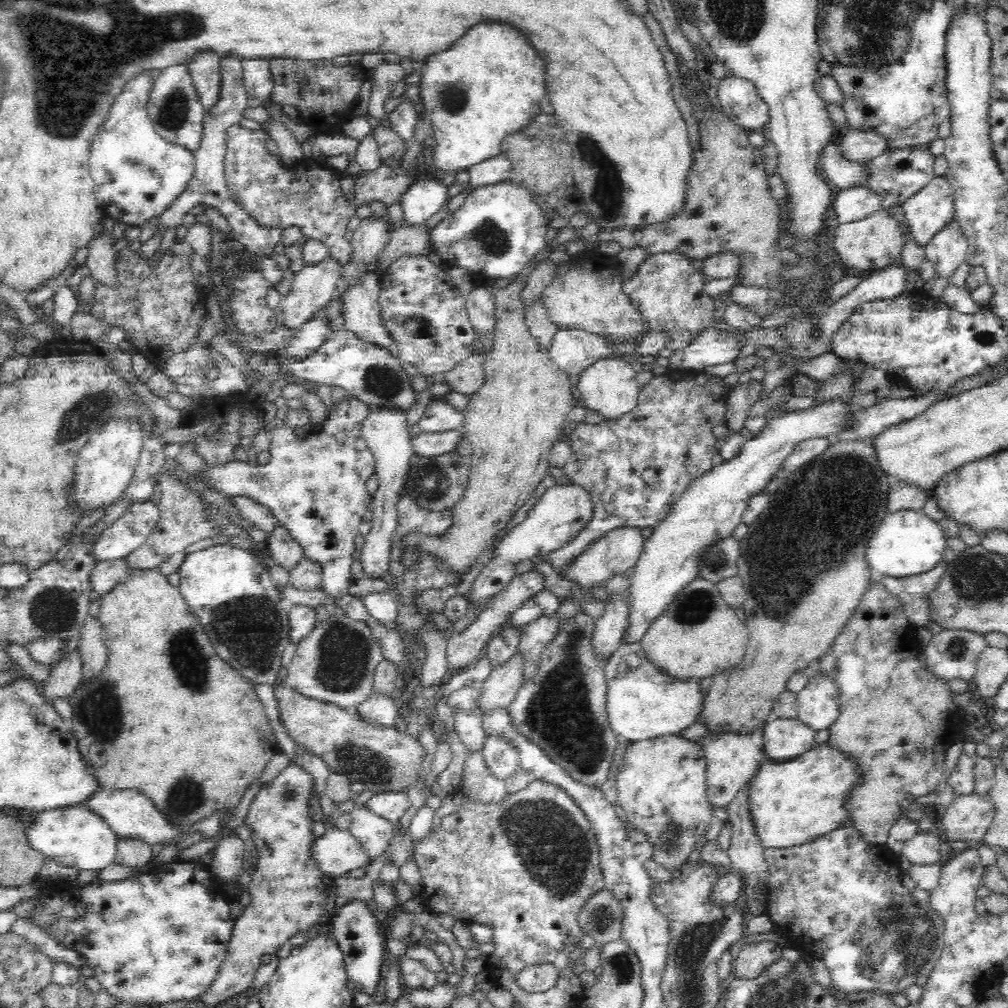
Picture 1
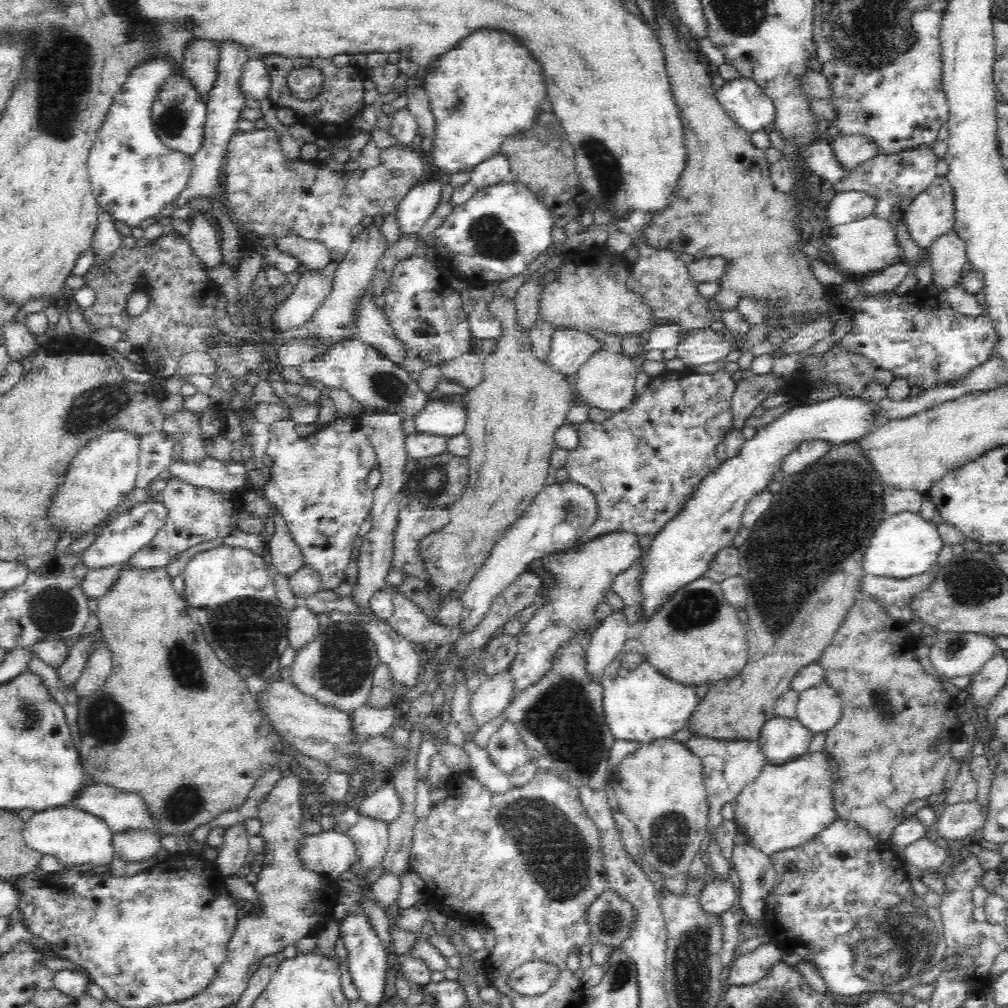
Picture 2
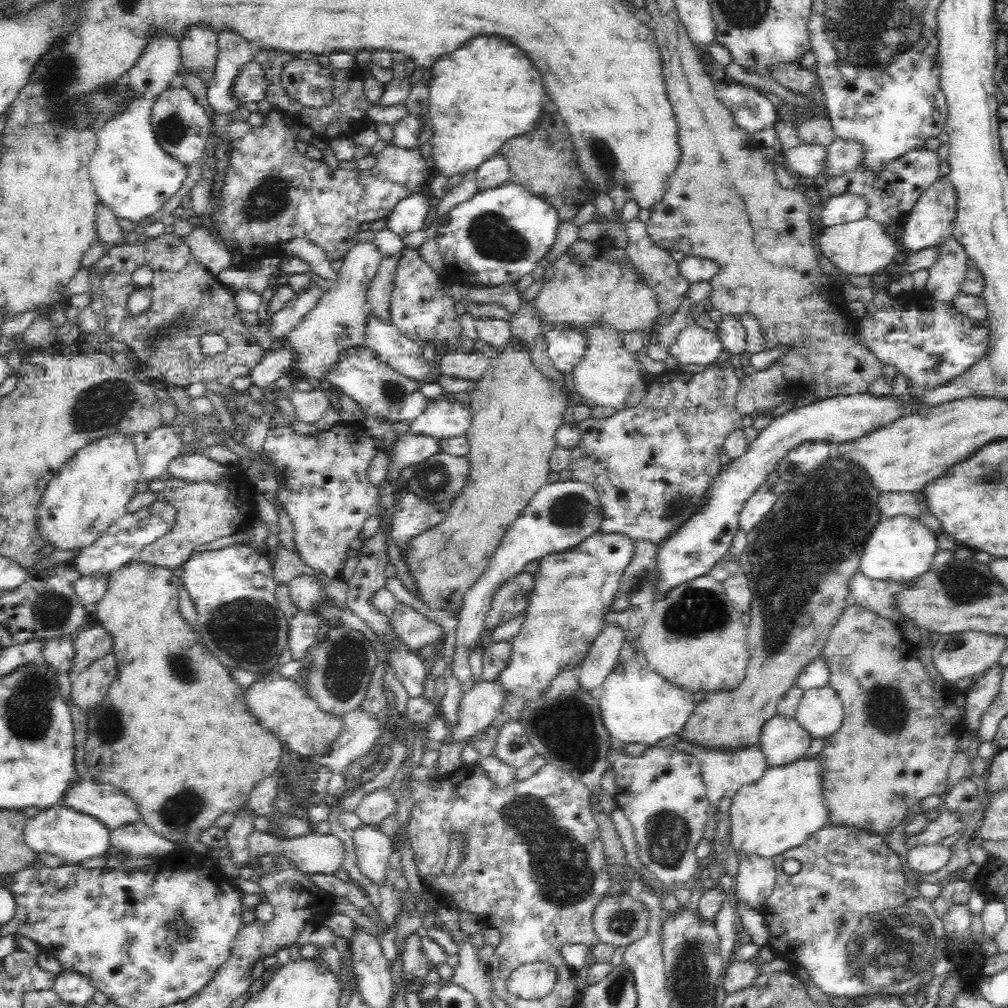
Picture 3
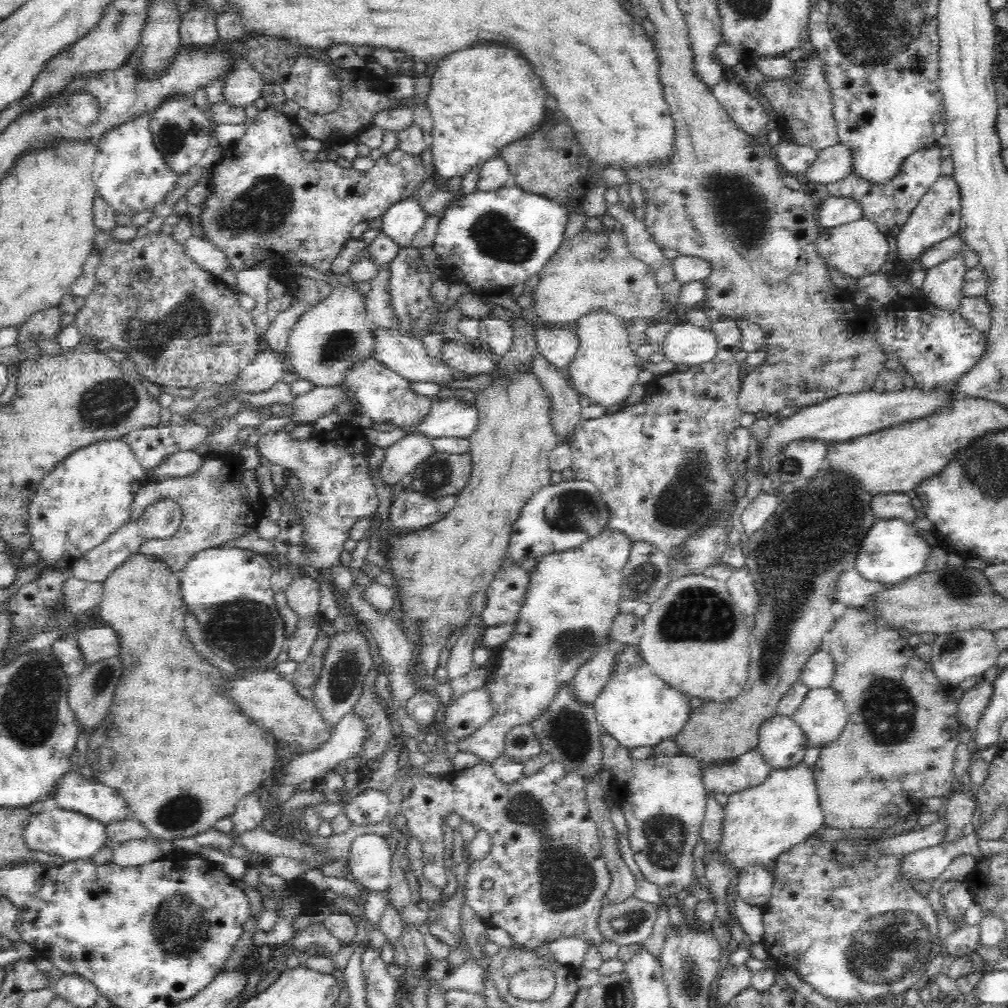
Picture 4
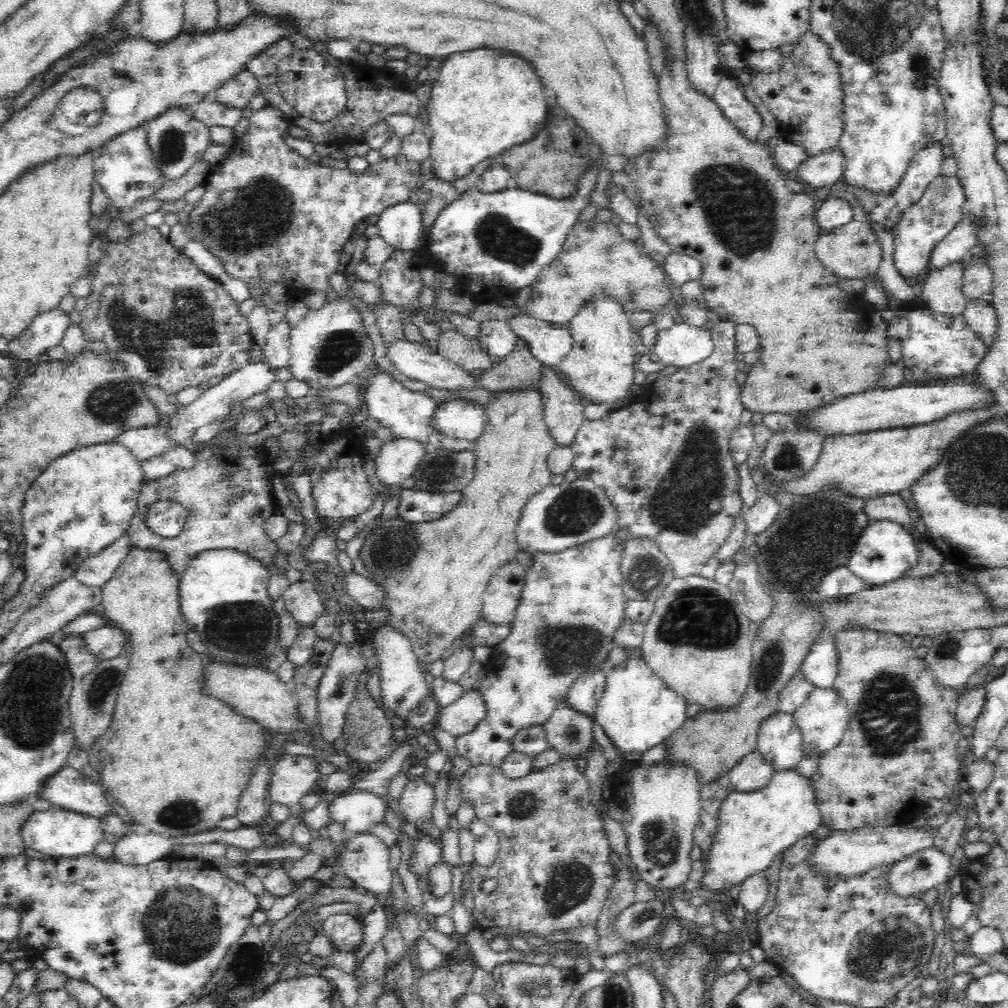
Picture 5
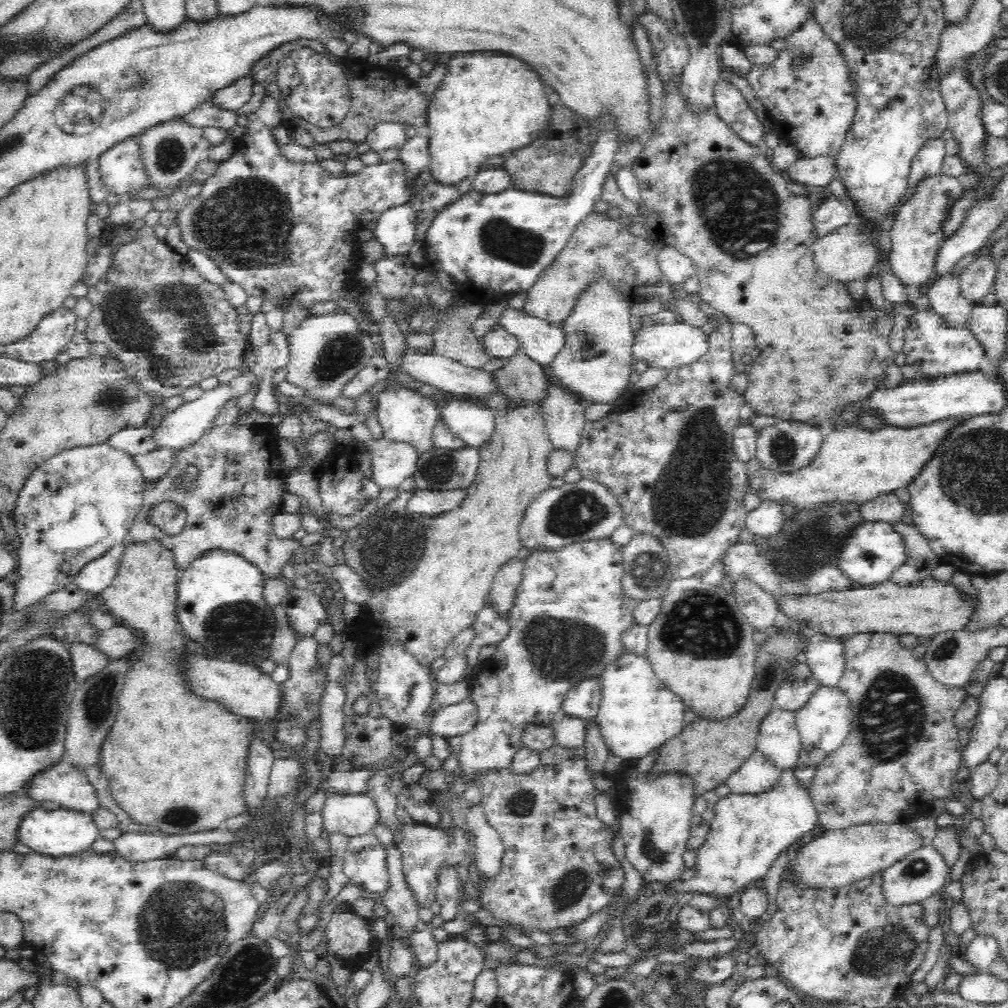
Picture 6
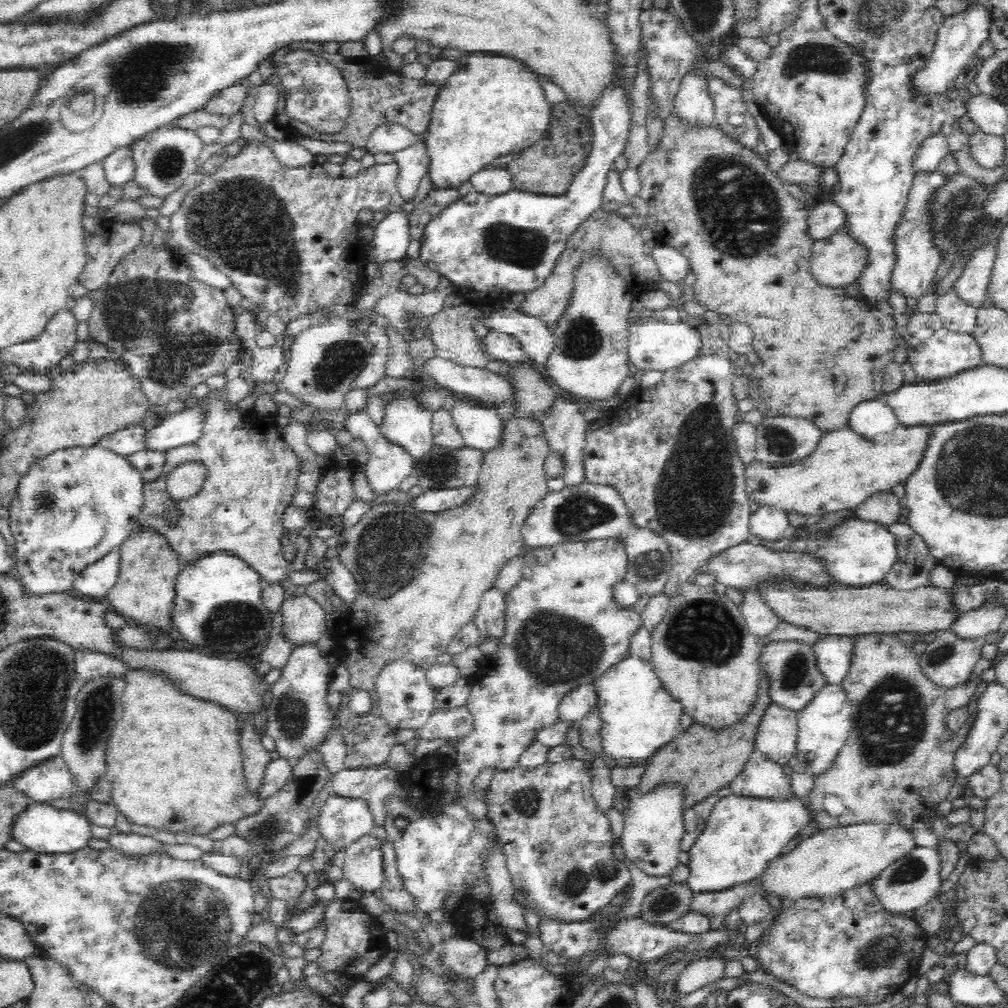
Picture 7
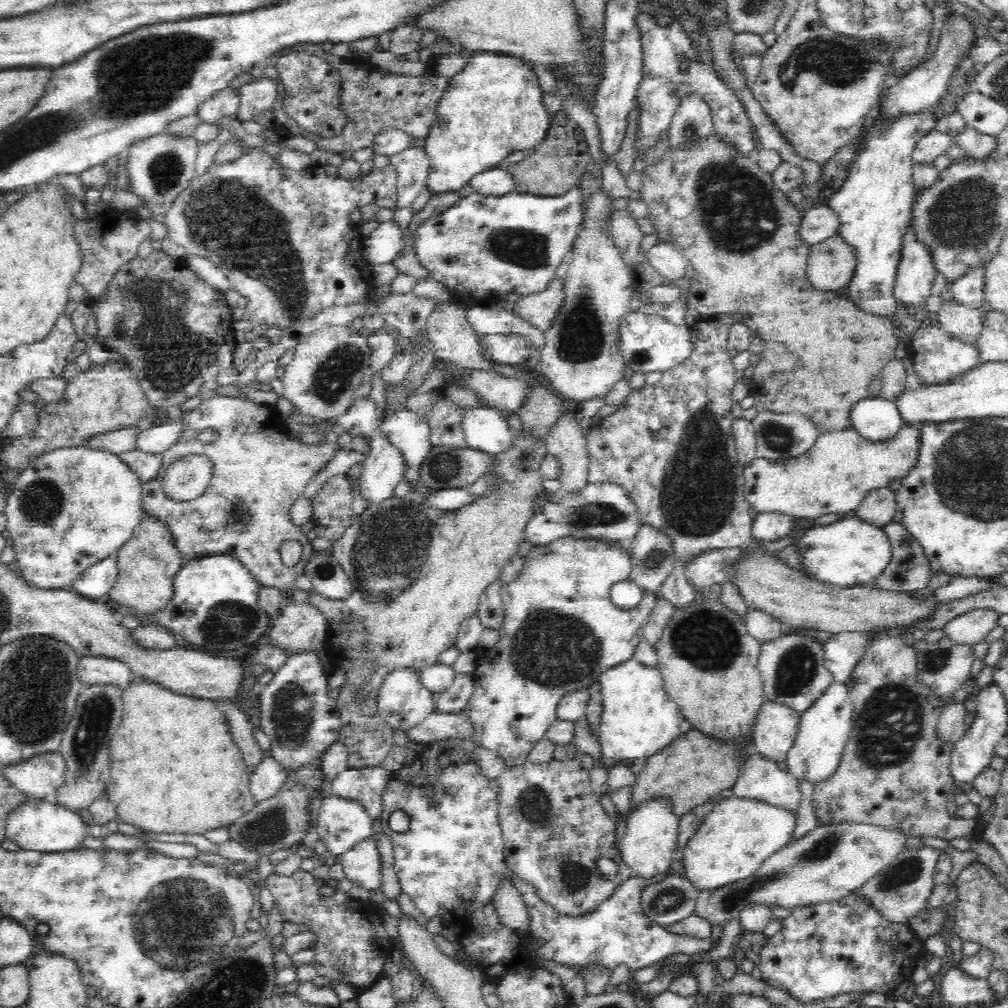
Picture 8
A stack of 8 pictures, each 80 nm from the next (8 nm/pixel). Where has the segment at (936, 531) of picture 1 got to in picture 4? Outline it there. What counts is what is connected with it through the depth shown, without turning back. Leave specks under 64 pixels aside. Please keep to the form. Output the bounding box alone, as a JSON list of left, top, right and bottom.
[854,517,934,586]

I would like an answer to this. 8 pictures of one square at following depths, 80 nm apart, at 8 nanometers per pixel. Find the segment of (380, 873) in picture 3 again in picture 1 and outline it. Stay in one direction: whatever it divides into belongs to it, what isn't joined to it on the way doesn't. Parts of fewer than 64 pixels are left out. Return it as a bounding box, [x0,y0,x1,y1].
[350,804,395,859]

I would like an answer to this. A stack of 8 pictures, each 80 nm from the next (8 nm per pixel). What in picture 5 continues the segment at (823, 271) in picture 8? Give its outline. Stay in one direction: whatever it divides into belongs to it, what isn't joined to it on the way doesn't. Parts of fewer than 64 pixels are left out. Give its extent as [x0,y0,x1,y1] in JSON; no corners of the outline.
[814,220,882,280]

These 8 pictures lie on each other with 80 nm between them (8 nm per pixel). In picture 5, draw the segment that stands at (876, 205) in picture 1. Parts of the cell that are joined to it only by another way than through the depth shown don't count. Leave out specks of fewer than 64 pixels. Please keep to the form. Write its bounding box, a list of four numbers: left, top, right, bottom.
[816,196,854,233]

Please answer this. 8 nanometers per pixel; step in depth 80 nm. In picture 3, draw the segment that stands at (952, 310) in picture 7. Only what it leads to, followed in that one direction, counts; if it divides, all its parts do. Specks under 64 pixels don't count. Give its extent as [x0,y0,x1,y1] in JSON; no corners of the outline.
[925,237,968,302]

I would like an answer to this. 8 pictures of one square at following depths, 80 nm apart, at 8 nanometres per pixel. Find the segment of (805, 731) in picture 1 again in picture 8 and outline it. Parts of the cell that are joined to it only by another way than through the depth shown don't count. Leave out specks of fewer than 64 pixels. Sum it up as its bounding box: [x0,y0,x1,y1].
[752,705,801,762]

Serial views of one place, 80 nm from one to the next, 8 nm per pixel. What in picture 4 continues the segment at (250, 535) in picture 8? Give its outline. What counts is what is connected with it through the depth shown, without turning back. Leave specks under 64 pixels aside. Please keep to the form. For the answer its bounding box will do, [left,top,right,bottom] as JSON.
[130,452,264,571]

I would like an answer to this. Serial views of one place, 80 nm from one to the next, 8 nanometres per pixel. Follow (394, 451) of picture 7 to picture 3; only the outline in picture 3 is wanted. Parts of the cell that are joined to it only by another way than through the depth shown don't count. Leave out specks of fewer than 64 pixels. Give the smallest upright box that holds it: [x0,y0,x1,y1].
[388,433,441,481]

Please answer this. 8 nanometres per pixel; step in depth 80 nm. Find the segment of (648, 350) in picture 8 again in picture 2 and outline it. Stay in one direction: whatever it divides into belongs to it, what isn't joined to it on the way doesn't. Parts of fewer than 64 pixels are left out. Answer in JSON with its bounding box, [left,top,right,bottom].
[675,327,736,369]

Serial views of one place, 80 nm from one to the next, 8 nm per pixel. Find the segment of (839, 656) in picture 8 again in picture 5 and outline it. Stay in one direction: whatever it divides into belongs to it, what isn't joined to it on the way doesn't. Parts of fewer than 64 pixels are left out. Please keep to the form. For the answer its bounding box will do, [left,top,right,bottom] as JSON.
[801,638,838,688]

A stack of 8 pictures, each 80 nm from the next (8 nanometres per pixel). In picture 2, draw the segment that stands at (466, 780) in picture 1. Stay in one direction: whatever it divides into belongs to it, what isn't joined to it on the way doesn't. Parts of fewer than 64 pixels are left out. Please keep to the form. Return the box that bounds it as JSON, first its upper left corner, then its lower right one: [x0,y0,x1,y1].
[463,742,511,796]

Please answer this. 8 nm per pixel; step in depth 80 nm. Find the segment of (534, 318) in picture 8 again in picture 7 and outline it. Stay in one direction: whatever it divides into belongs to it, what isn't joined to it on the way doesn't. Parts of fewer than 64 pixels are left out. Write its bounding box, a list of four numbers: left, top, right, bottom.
[515,209,663,327]

